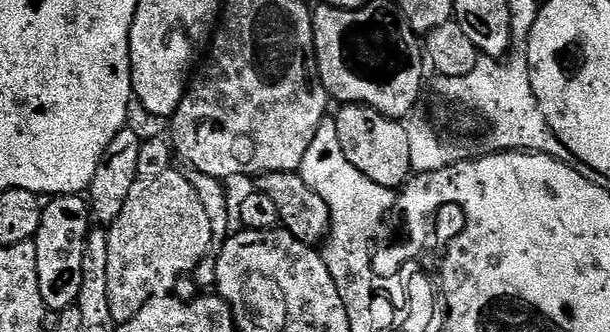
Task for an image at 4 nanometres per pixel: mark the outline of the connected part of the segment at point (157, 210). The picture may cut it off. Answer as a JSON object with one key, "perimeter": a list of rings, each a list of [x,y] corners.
{"perimeter":[[[171,168],[156,180],[138,180],[124,200],[124,212],[108,226],[111,306],[130,306],[129,313],[135,314],[154,298],[169,295],[180,278],[193,275],[215,242],[204,204],[185,173],[177,174],[177,169]]]}

